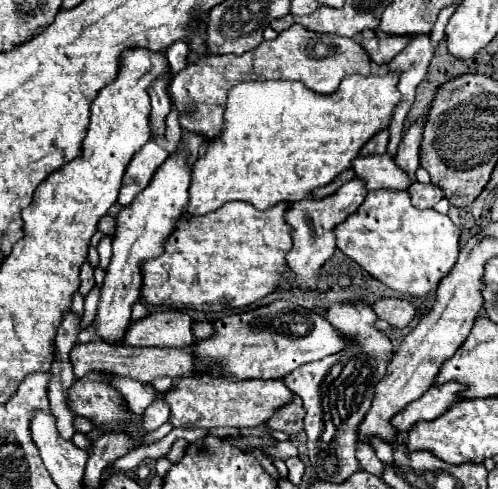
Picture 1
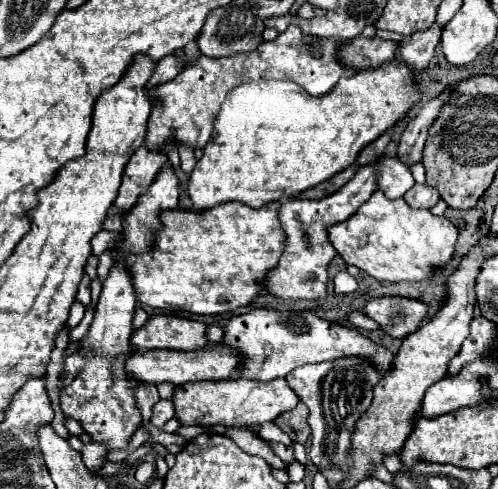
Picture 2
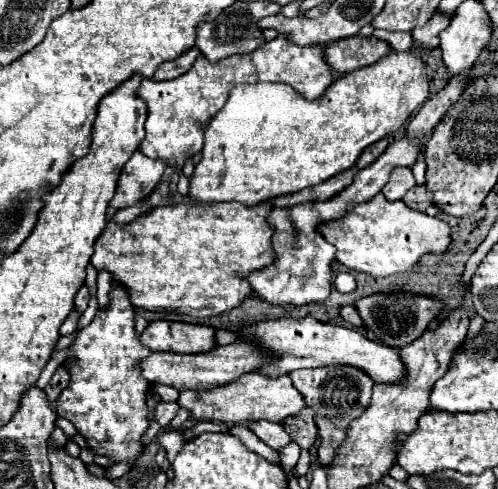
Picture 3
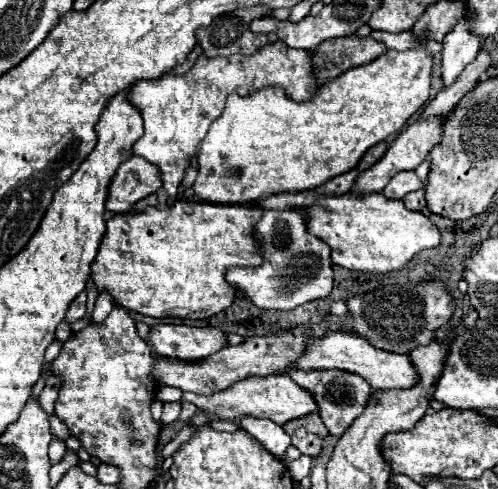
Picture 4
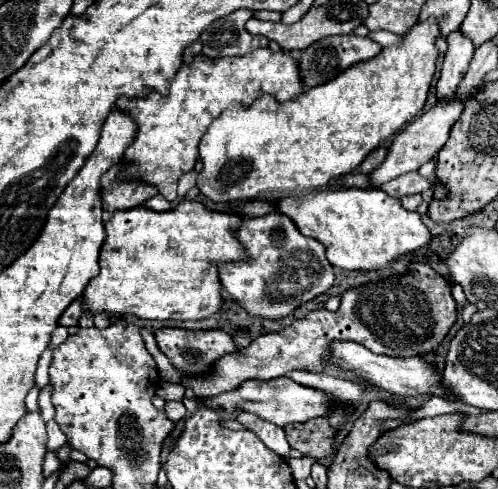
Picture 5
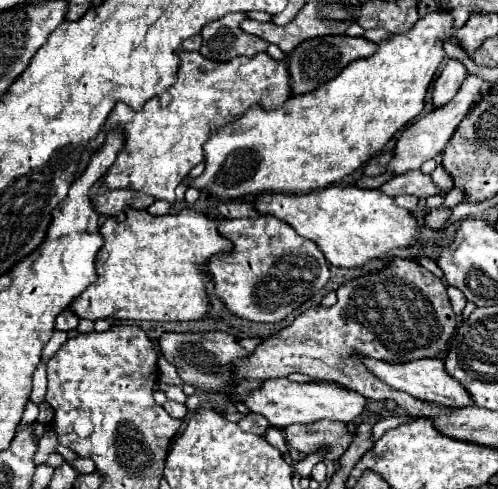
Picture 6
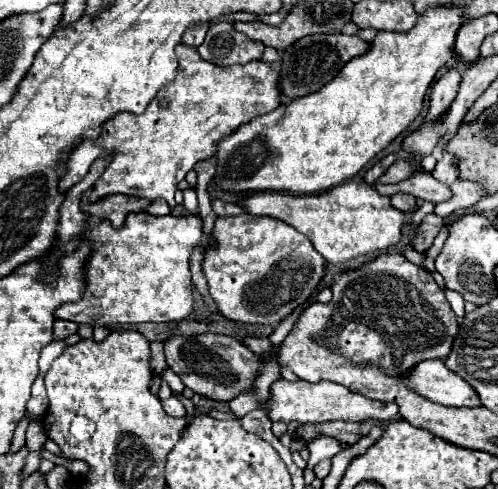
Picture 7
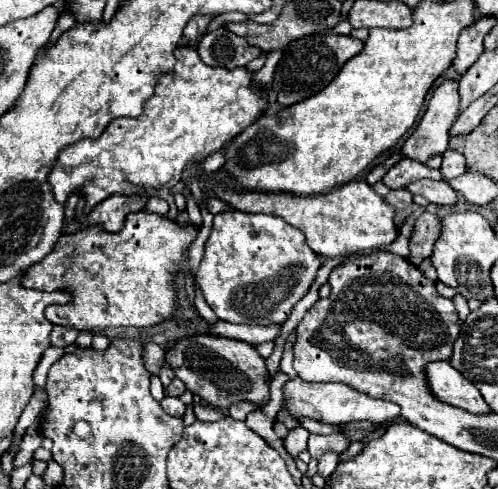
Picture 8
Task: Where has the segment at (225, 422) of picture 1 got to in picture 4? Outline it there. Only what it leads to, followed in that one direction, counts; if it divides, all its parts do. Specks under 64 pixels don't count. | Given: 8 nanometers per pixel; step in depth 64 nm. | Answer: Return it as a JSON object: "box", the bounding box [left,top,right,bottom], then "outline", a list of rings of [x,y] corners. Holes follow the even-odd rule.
{"box":[182,374,316,426],"outline":[[[288,374],[250,376],[250,378],[244,378],[236,384],[232,384],[226,390],[220,390],[220,392],[208,394],[208,396],[184,392],[182,400],[192,402],[200,412],[206,412],[208,416],[214,416],[218,420],[234,420],[234,422],[240,422],[242,418],[252,416],[252,418],[268,418],[282,426],[288,420],[316,412],[316,402],[310,396],[310,392],[306,392],[298,384],[294,384],[294,380]]]}

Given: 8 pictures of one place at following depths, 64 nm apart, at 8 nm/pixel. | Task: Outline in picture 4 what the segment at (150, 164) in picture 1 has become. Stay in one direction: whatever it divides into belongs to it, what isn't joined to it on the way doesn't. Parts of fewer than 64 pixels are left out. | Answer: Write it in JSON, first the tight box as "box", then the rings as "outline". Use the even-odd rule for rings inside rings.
{"box":[106,154,160,212],"outline":[[[134,154],[120,164],[116,176],[112,178],[106,208],[110,212],[128,212],[138,200],[154,194],[160,186],[160,170],[156,164],[150,164]]]}

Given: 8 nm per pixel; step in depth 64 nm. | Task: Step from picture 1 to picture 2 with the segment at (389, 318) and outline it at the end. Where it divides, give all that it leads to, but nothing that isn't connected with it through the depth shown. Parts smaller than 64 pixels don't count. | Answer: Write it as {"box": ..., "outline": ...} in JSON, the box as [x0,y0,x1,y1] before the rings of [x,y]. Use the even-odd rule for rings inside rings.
{"box":[364,296,426,338],"outline":[[[386,296],[370,300],[364,306],[364,314],[376,320],[392,338],[404,338],[420,328],[420,320],[426,316],[426,306],[418,300]]]}

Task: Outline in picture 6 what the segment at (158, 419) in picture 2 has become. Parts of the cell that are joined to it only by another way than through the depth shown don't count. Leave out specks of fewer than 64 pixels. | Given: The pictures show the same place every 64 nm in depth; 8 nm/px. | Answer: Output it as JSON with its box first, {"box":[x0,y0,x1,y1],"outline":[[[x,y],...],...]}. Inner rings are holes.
{"box":[164,400,188,420],"outline":[[[168,400],[168,402],[164,404],[164,410],[166,410],[172,418],[180,418],[180,420],[188,414],[188,410],[186,410],[184,404],[178,404],[178,402],[172,402],[172,400]]]}

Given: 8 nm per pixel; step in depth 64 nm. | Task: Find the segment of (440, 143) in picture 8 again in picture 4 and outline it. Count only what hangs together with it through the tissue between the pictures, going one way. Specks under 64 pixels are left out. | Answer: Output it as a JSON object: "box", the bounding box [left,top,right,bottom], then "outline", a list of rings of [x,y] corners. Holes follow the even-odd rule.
{"box":[442,6,482,86],"outline":[[[466,6],[464,16],[456,22],[452,32],[448,32],[442,40],[442,80],[444,86],[450,86],[458,74],[478,56],[482,42],[480,36],[470,32],[472,26],[472,10]]]}

